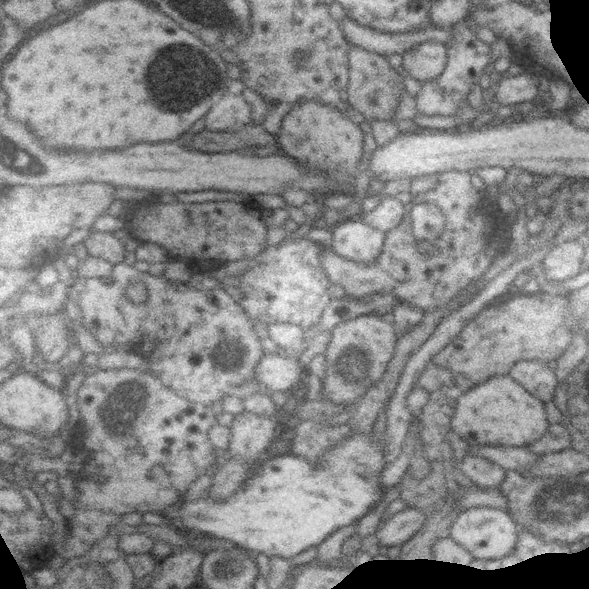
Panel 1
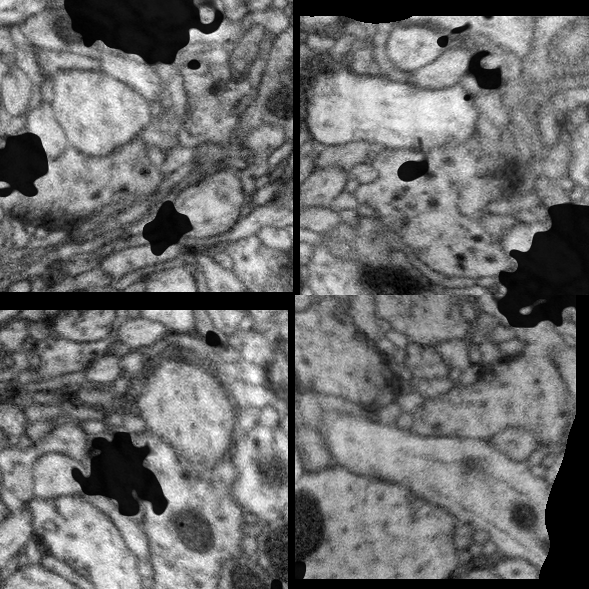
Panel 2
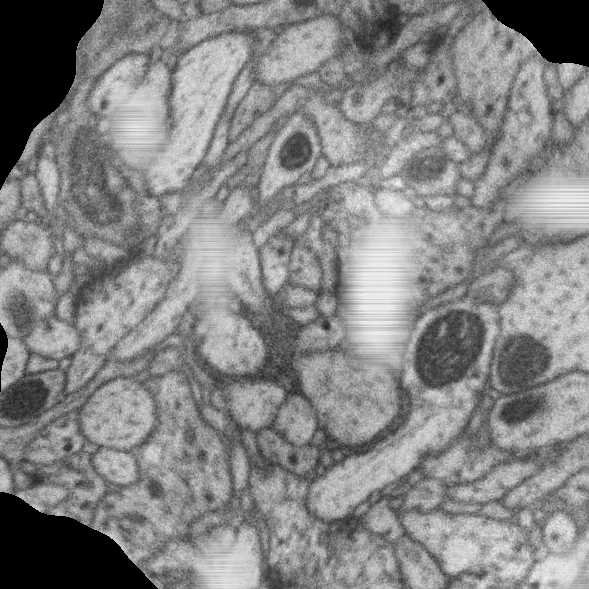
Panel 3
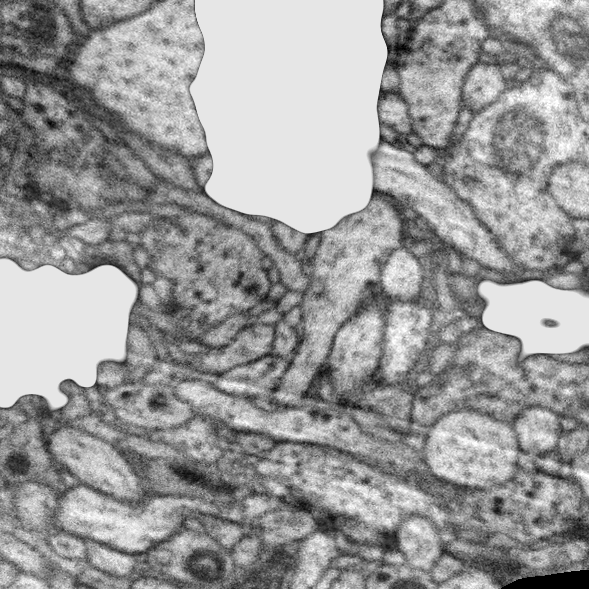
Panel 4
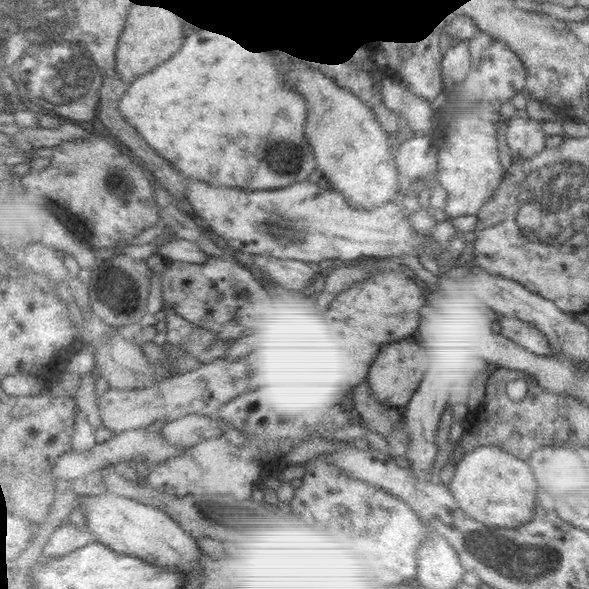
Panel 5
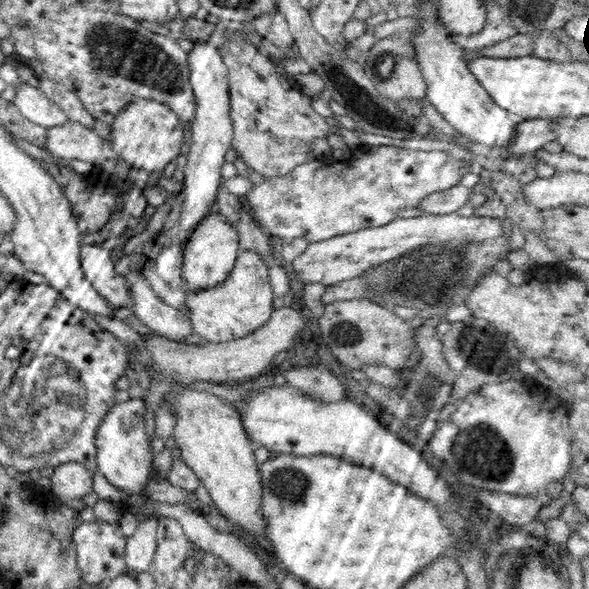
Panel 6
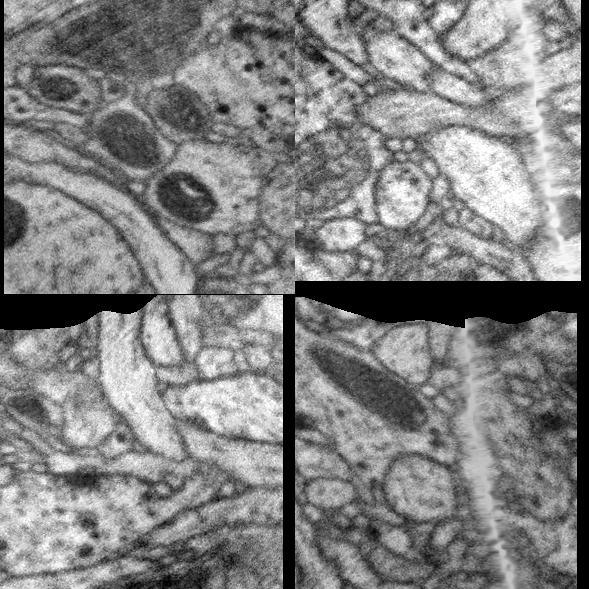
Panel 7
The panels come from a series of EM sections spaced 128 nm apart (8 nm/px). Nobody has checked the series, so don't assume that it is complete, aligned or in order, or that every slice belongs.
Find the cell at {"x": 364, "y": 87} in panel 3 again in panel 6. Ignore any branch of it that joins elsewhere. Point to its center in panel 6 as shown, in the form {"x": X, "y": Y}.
{"x": 346, "y": 256}

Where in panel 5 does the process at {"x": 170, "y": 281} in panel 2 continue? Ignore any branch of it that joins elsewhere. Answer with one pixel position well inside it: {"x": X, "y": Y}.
{"x": 420, "y": 416}

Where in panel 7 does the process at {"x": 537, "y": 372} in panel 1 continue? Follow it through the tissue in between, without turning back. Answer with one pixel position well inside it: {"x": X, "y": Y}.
{"x": 323, "y": 494}

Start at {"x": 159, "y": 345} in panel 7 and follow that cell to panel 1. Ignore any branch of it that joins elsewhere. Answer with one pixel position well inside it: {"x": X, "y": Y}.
{"x": 230, "y": 573}

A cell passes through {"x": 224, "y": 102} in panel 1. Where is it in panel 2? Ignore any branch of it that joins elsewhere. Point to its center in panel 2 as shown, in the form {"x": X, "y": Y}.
{"x": 268, "y": 474}

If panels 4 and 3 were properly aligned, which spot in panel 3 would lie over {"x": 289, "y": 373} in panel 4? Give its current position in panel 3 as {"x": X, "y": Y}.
{"x": 261, "y": 283}

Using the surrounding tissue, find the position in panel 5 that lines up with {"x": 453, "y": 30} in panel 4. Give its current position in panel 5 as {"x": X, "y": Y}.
{"x": 491, "y": 81}

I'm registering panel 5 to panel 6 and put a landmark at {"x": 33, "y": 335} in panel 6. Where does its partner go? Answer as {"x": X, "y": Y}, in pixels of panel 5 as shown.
{"x": 570, "y": 263}

